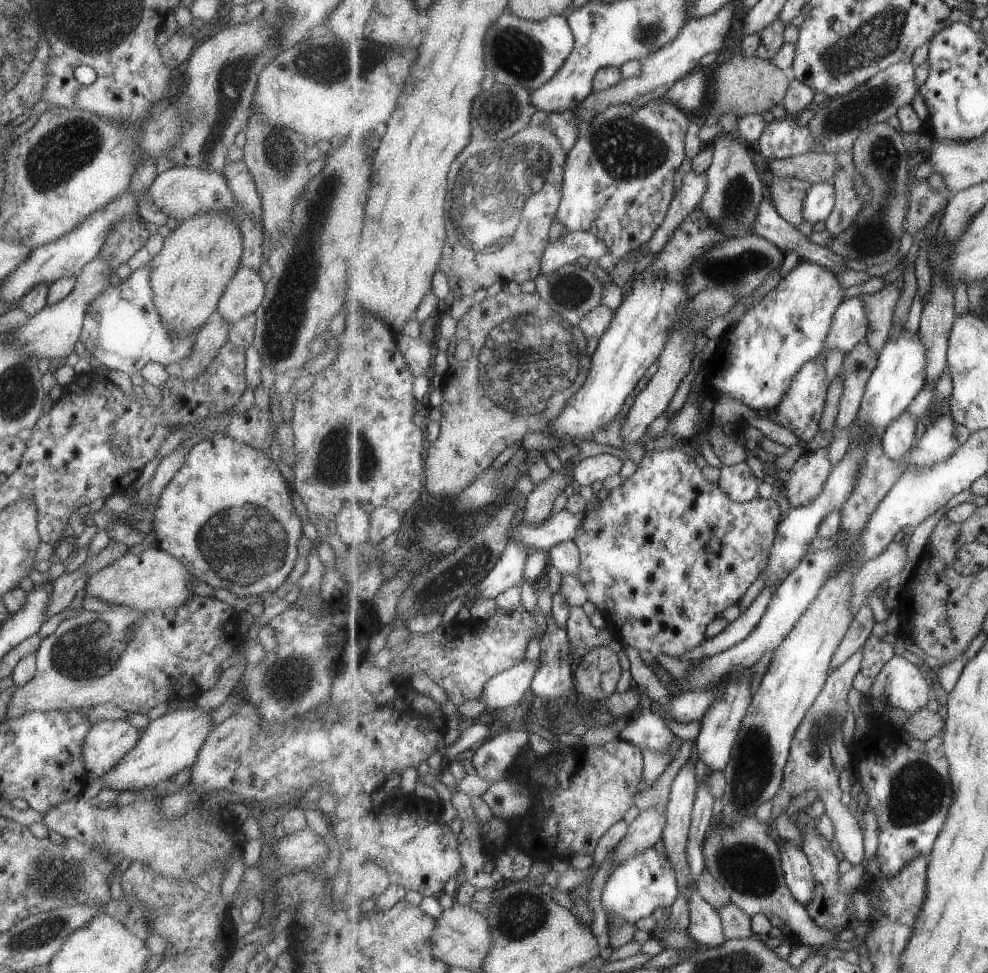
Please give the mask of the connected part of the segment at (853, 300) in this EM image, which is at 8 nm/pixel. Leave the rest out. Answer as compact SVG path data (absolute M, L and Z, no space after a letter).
M859 295L845 299L833 318L832 329L829 330L828 341L821 356L827 356L831 350L842 350L844 353L853 350L859 342L865 341L869 332L869 320L865 315L863 302Z

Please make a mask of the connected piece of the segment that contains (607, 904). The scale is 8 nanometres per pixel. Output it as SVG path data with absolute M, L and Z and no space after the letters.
M651 846L643 852L621 862L608 876L602 890L602 906L606 914L615 914L631 924L636 924L641 918L653 916L657 908L670 908L679 896L680 886L677 880L677 869L673 866L666 850L659 852Z

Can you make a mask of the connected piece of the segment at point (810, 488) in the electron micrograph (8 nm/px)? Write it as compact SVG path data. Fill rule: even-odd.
M827 448L806 450L794 463L787 481L787 496L791 508L811 504L825 488L833 468Z

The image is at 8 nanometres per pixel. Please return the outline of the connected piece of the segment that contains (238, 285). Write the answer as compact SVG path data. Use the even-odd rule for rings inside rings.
M238 268L221 292L217 302L217 314L233 324L257 310L264 292L265 284L261 282L258 272L249 268Z

